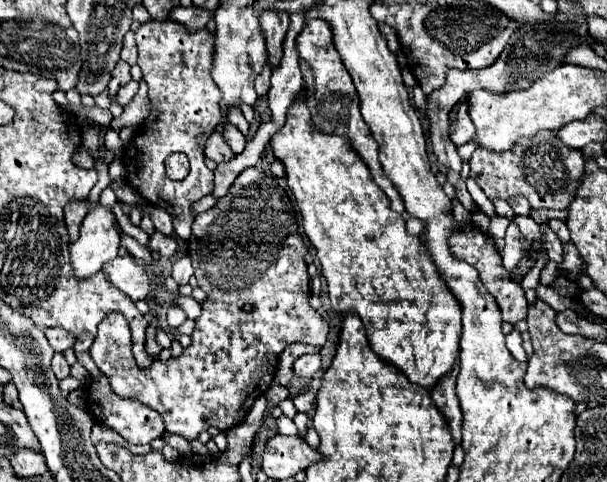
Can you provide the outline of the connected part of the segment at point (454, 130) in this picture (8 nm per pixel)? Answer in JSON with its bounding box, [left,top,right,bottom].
[450,95,474,147]

